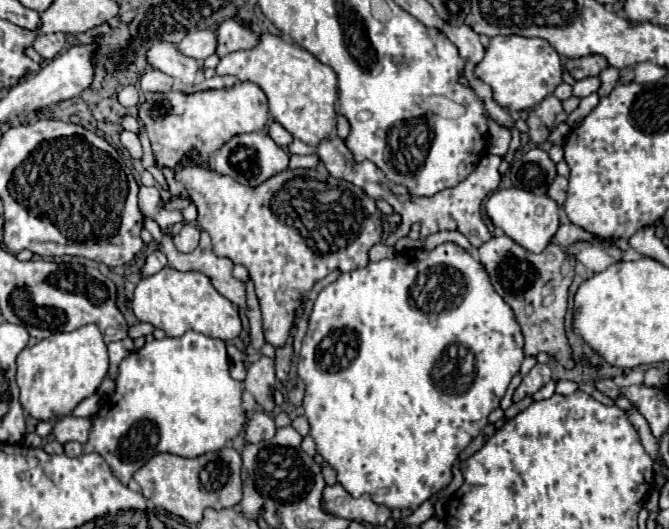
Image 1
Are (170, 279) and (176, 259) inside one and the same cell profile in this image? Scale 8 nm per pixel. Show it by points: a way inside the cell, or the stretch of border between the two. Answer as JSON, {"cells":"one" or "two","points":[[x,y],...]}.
{"cells":"two","points":[[168,265],[180,272],[194,271],[204,273],[204,276],[210,279],[212,286],[239,309]]}

